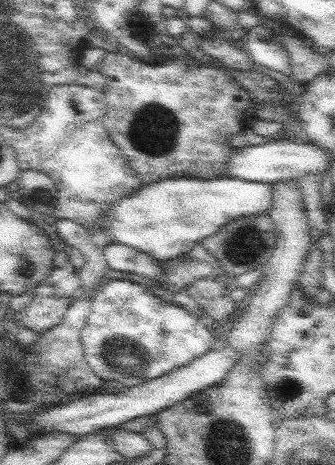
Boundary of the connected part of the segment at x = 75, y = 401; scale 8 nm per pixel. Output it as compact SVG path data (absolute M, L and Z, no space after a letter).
M221 342L215 345L207 354L193 360L189 364L176 368L158 379L149 380L138 386L123 388L118 394L80 395L65 402L63 406L51 406L33 418L33 424L39 426L39 432L53 431L74 434L84 437L96 433L98 430L117 427L127 421L155 415L166 408L175 406L187 400L191 395L206 390L214 385L219 385L227 378L236 362L241 360L242 354L231 345Z

